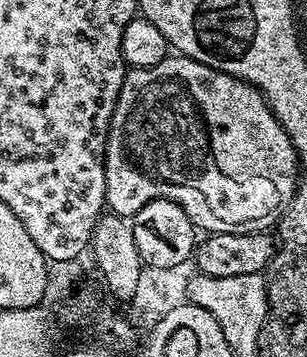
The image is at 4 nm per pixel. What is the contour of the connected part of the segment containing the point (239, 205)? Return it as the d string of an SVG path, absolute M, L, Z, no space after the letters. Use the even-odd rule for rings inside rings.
M168 55L165 59L161 59L161 63L153 67L131 69L123 79L123 86L121 87L119 98L115 103L115 110L111 116L111 124L107 126L105 134L105 152L102 154L102 158L105 175L105 195L107 196L106 208L118 217L131 219L143 205L149 204L150 201L157 199L171 200L173 203L179 204L188 213L188 217L196 230L202 231L202 229L207 229L203 231L206 231L208 234L255 233L268 230L269 228L267 227L269 226L272 228L280 212L280 209L275 206L273 185L265 183L267 179L261 179L261 177L247 177L247 175L257 175L257 169L253 165L261 165L257 161L247 161L247 159L255 157L255 149L247 151L247 89L249 86L251 85L248 81L243 81L239 77L234 77L228 73L222 73L205 63L197 63L193 59L182 55ZM191 89L199 89L199 93L193 95ZM195 97L199 97L199 105L203 105L203 113L207 113L207 121L211 121L211 125L205 127L205 129L203 129L201 113L197 111L197 107L193 107L193 101L197 101ZM215 181L224 181L227 184L227 189L231 192L231 201L227 197L214 197L207 190L214 187Z

